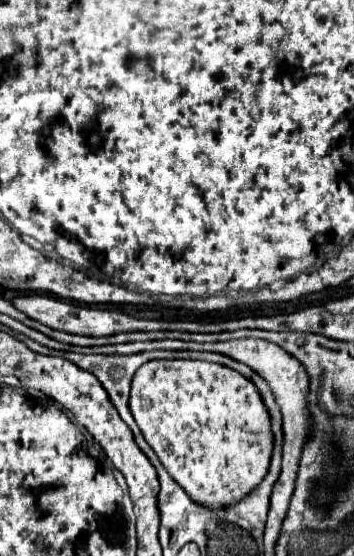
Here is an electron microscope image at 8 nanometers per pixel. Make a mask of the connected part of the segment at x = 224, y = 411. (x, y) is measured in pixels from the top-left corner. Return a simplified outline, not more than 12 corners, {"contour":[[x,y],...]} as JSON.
{"contour":[[151,360],[129,408],[203,508],[257,490],[271,416],[241,372]]}

